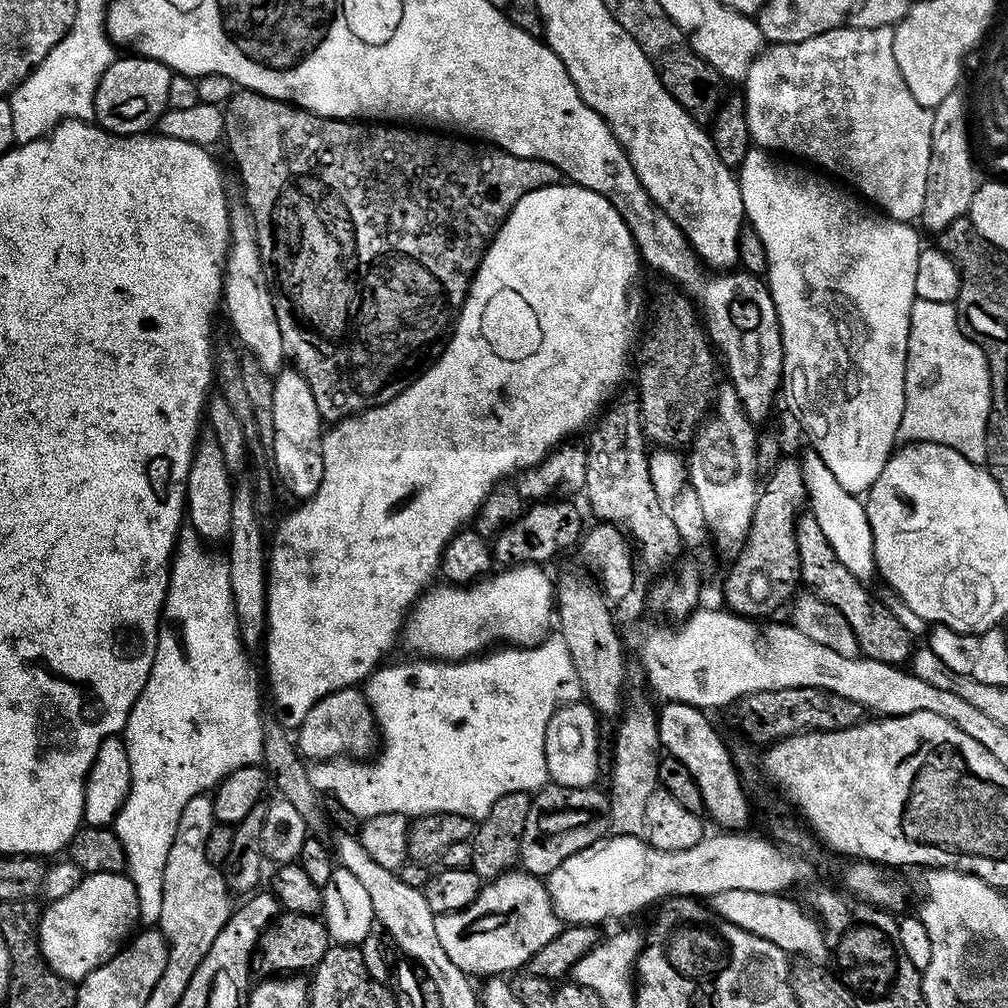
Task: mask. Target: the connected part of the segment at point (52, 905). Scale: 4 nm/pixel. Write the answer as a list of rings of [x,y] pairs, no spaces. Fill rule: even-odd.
[[[126,874],[85,875],[70,894],[51,901],[41,911],[37,936],[47,964],[60,977],[73,982],[84,980],[119,952],[138,918],[139,908],[142,908],[142,901]]]

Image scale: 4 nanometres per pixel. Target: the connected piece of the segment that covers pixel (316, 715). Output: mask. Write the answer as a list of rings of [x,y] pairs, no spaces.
[[[353,686],[326,694],[314,706],[310,706],[310,714],[306,714],[300,727],[295,729],[294,743],[301,757],[312,762],[323,762],[349,754],[356,758],[363,757],[363,752],[371,750],[372,739],[375,741],[377,736],[376,720],[372,717],[368,699],[359,687]]]

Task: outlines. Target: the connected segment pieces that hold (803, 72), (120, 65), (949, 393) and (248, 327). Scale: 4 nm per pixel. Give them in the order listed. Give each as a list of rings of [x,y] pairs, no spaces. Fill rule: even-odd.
[[[848,27],[833,28],[826,34],[806,38],[806,42],[774,44],[765,47],[757,56],[742,81],[753,145],[773,154],[789,152],[792,155],[789,157],[809,160],[804,162],[817,164],[812,165],[817,169],[825,168],[820,169],[825,173],[833,172],[828,173],[833,177],[841,176],[836,178],[845,185],[853,184],[848,186],[875,205],[883,215],[894,220],[916,222],[926,212],[926,182],[934,162],[933,109],[914,102],[914,94],[910,94],[898,70],[898,62],[894,62],[891,27]]]
[[[127,55],[121,60],[120,57],[113,59],[106,74],[102,74],[94,94],[94,120],[99,127],[116,136],[139,136],[151,133],[157,127],[160,116],[169,109],[170,78],[174,73],[157,60]]]
[[[918,298],[910,310],[904,409],[902,422],[898,426],[899,439],[910,444],[938,442],[942,446],[958,450],[962,458],[983,465],[988,456],[988,415],[992,408],[994,409],[994,393],[988,373],[988,359],[970,337],[962,334],[956,320],[955,307],[946,302],[930,302]]]
[[[242,202],[229,207],[231,238],[224,265],[224,294],[222,304],[227,310],[232,331],[243,345],[243,349],[259,360],[265,371],[276,374],[285,367],[286,353],[279,329],[277,310],[274,308],[271,283],[266,266],[261,262],[260,247],[257,244],[256,223],[252,212]]]

